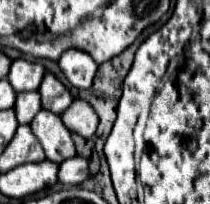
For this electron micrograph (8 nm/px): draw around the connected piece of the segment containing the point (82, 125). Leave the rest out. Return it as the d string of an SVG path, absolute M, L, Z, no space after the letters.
M75 99L63 113L61 113L63 125L85 139L91 139L97 129L97 115L93 113L93 107L87 101Z

